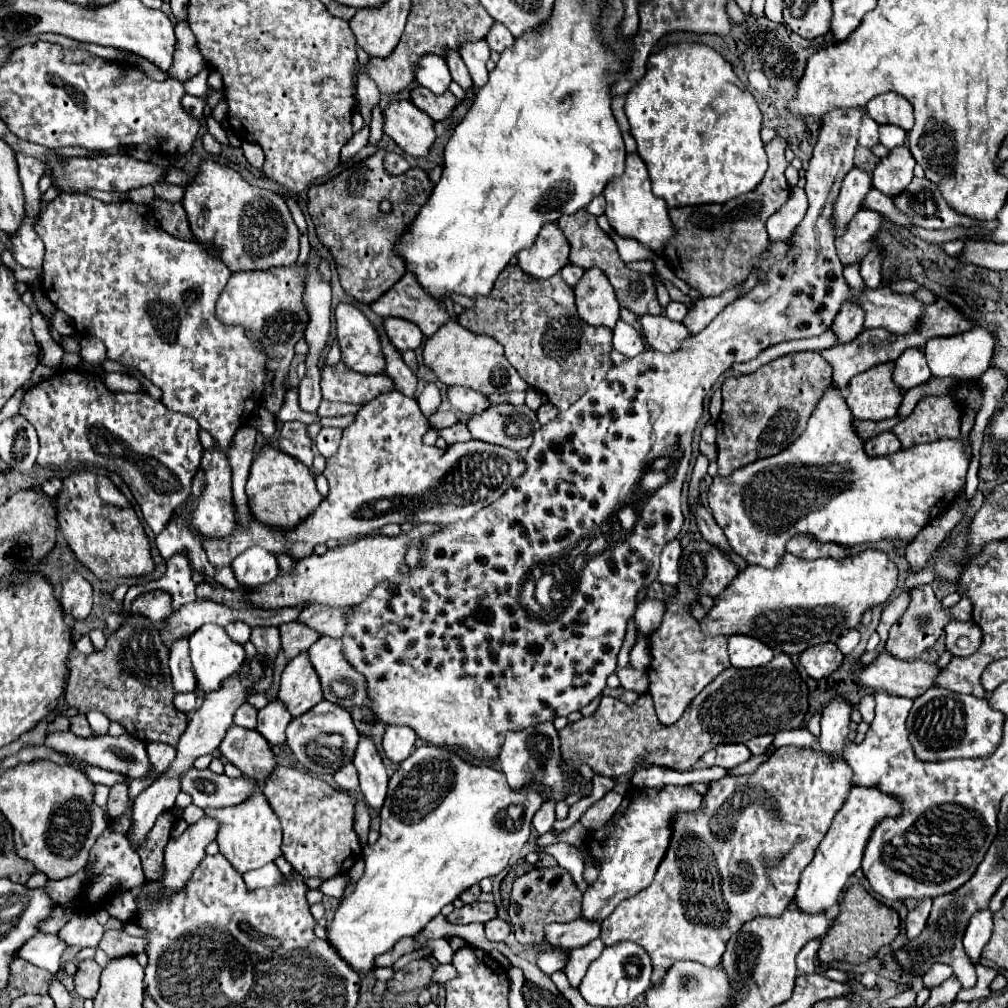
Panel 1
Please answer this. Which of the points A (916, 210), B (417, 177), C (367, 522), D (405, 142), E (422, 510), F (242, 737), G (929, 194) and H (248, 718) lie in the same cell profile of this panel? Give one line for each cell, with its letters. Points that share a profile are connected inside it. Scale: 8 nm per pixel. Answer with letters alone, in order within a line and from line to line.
A G
B
C E
D
F
H

